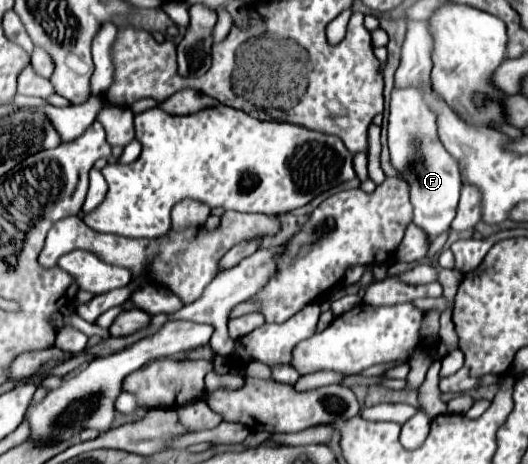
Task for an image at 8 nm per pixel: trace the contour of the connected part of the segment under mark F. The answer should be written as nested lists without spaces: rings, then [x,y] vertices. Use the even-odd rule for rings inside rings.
[[[419,87],[391,91],[389,105],[389,153],[393,167],[411,187],[413,223],[427,233],[429,243],[433,243],[443,231],[451,227],[455,219],[455,209],[461,191],[459,165],[439,143],[437,135],[437,113],[427,105],[425,91]]]

